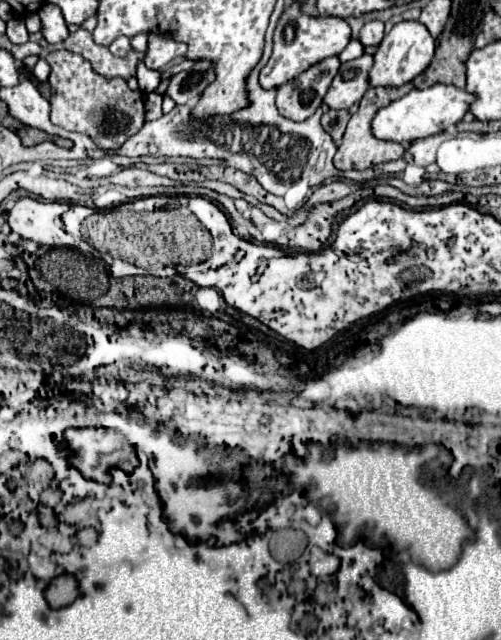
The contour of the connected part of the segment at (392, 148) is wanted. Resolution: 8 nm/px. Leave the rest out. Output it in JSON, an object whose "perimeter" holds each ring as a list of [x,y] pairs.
{"perimeter":[[[407,83],[403,87],[369,87],[367,93],[363,95],[361,99],[361,105],[357,109],[357,113],[351,117],[349,125],[347,125],[347,131],[343,135],[343,141],[335,153],[335,167],[341,169],[341,171],[349,171],[349,169],[369,169],[373,165],[379,165],[379,163],[387,163],[387,161],[393,161],[393,159],[399,159],[403,157],[405,153],[405,147],[401,143],[391,143],[391,141],[379,141],[377,137],[373,137],[373,131],[371,131],[371,121],[377,113],[377,109],[381,109],[381,105],[389,105],[389,101],[397,101],[397,97],[403,97],[405,93],[409,93],[413,89],[413,83]]]}

